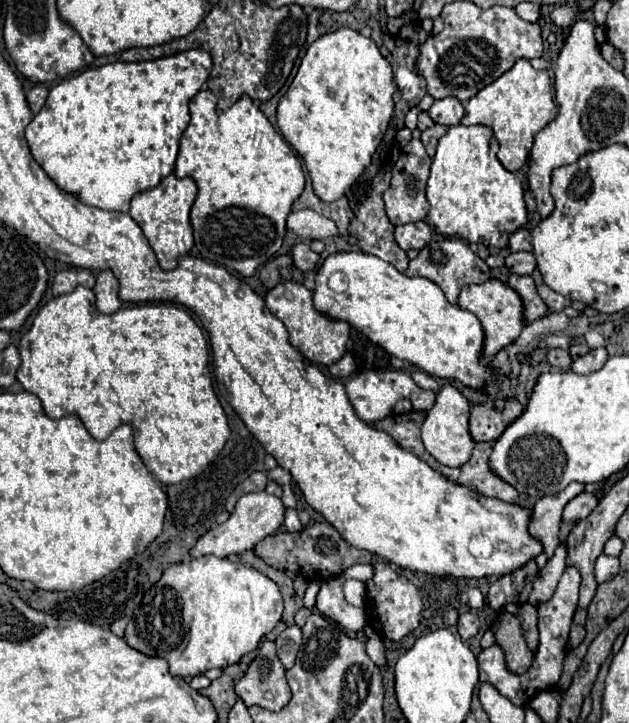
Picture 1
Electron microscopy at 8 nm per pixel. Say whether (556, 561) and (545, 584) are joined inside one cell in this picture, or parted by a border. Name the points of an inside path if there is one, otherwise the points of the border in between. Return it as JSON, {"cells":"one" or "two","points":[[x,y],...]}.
{"cells":"one","points":[[556,573]]}

